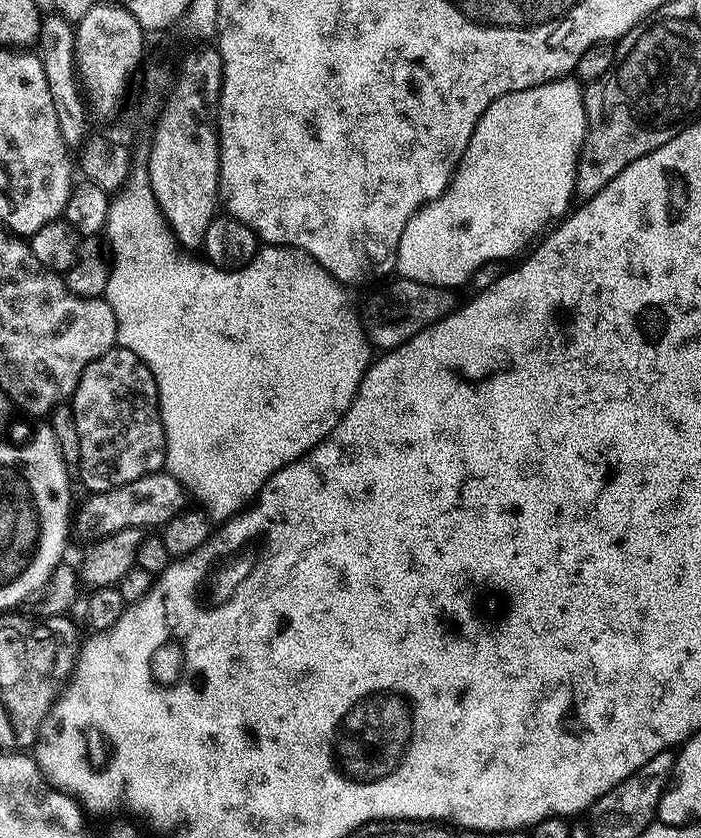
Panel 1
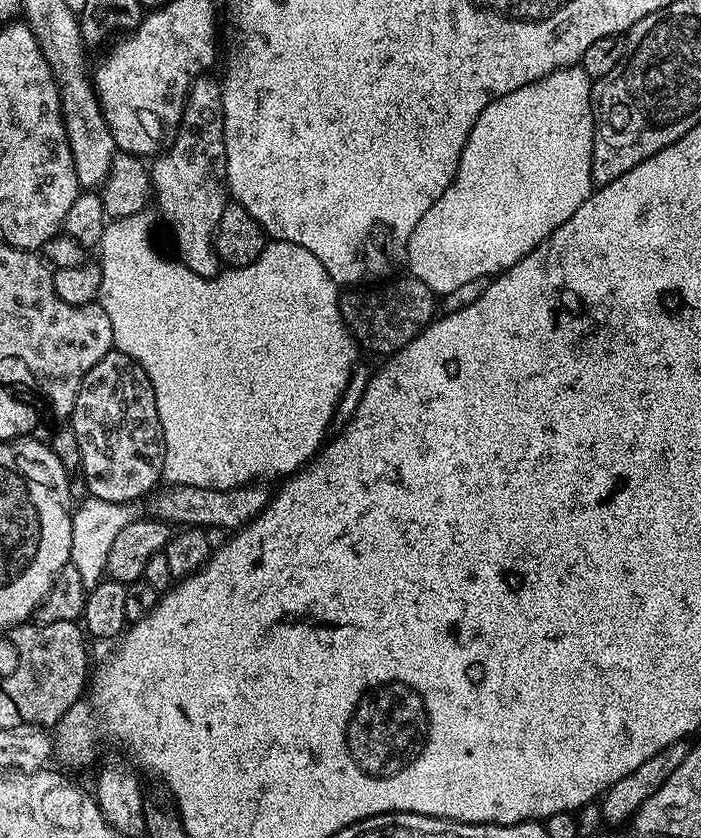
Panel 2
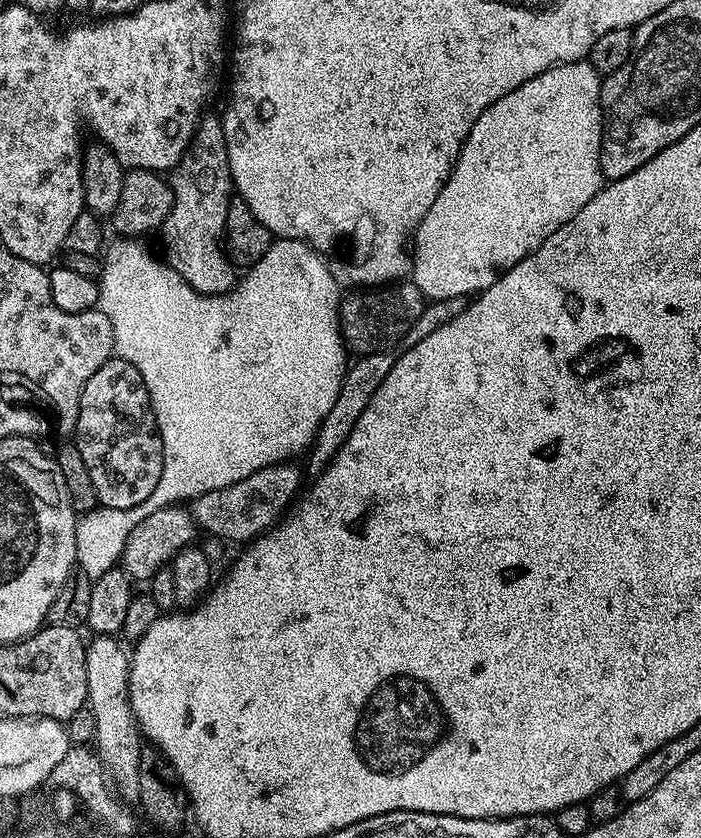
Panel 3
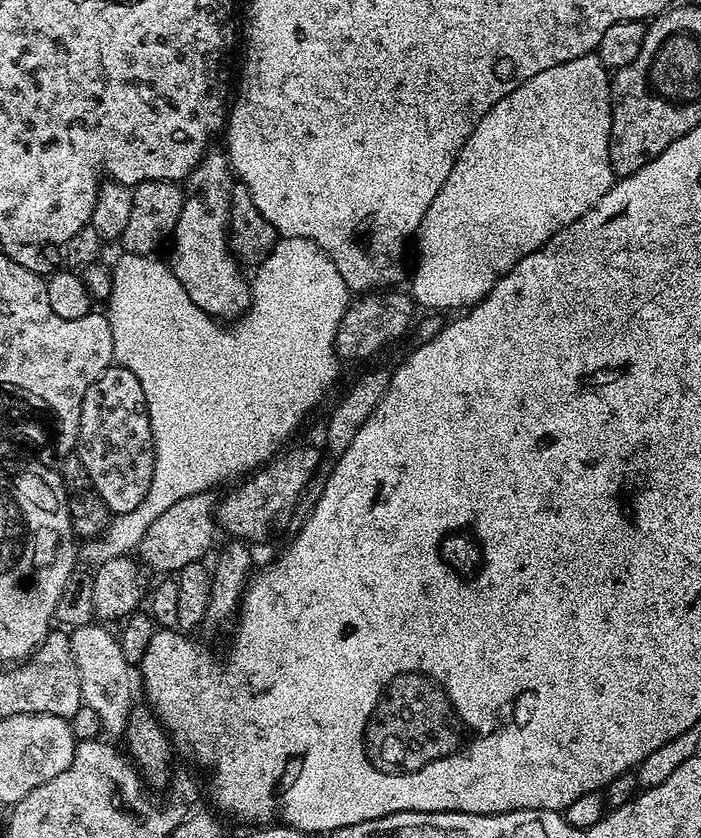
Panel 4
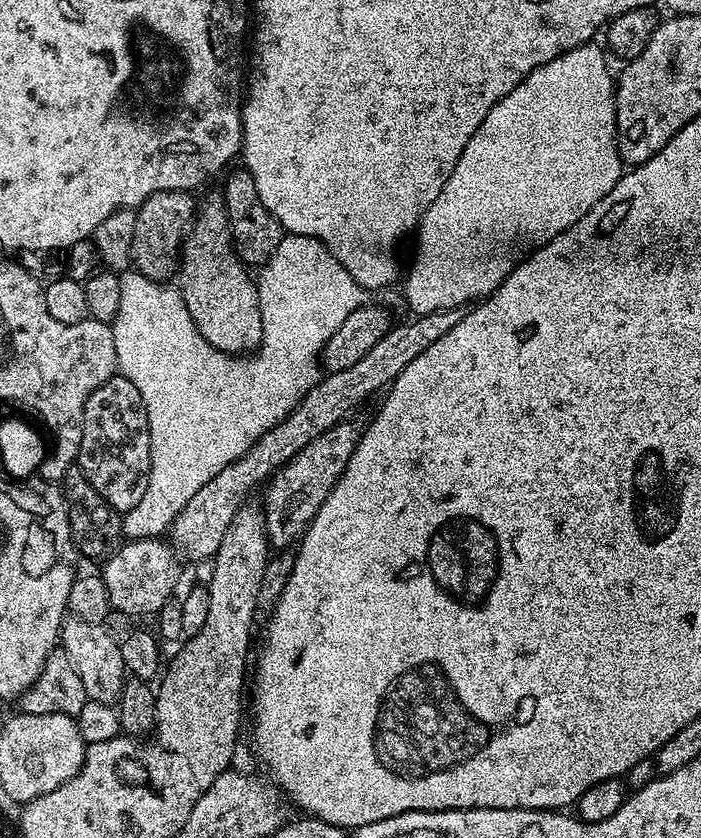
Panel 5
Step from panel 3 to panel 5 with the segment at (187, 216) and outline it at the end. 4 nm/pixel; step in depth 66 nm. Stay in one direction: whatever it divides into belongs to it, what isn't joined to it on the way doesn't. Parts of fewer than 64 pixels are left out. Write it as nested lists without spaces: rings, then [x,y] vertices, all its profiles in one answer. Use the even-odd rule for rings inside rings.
[[[219,191],[197,203],[196,215],[185,235],[178,257],[178,291],[186,302],[194,326],[220,352],[248,354],[259,348],[262,334],[262,310],[257,281],[248,272],[232,246],[228,211]]]

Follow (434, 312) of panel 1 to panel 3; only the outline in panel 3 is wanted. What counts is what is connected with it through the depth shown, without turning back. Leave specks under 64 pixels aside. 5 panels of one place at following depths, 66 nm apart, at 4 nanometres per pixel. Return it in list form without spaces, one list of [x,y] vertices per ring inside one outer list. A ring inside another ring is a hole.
[[[400,282],[392,287],[380,286],[375,290],[349,291],[340,302],[340,335],[344,337],[345,345],[360,356],[373,350],[391,349],[400,341],[402,334],[410,330],[414,318],[422,314],[425,303],[426,297],[411,282]]]

